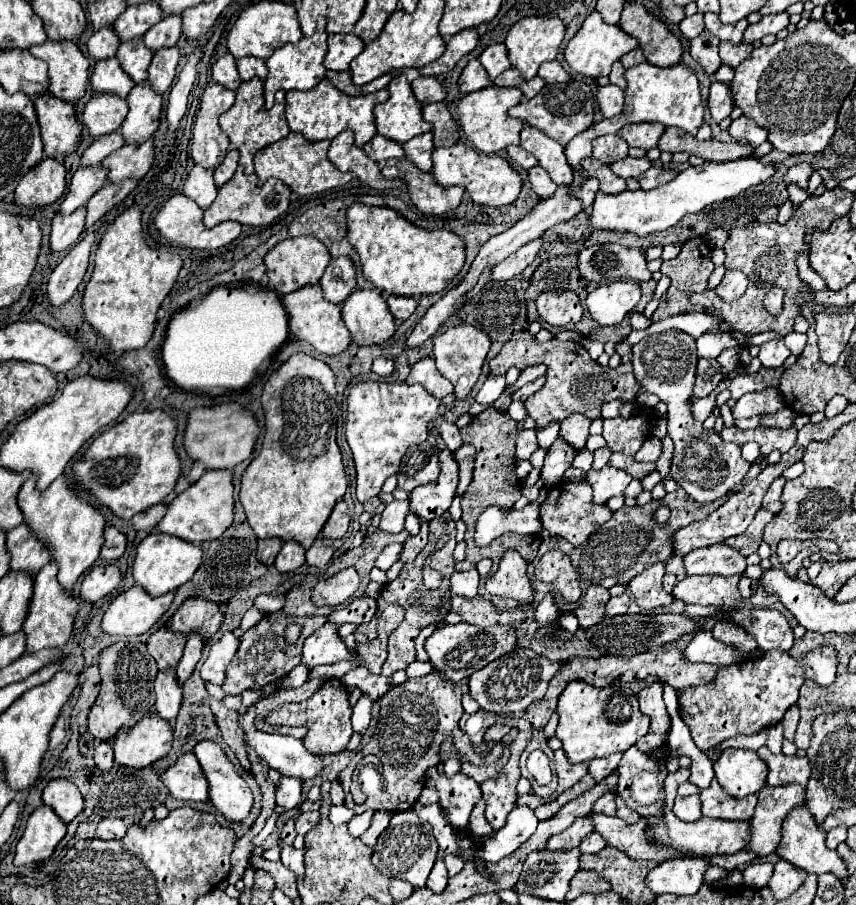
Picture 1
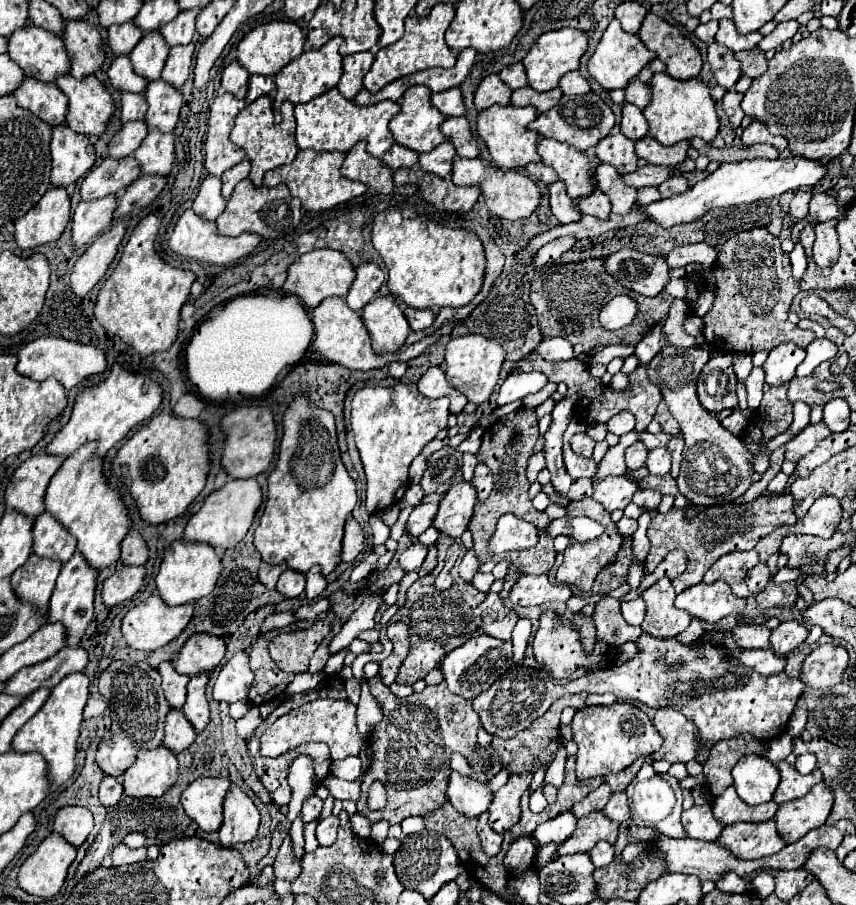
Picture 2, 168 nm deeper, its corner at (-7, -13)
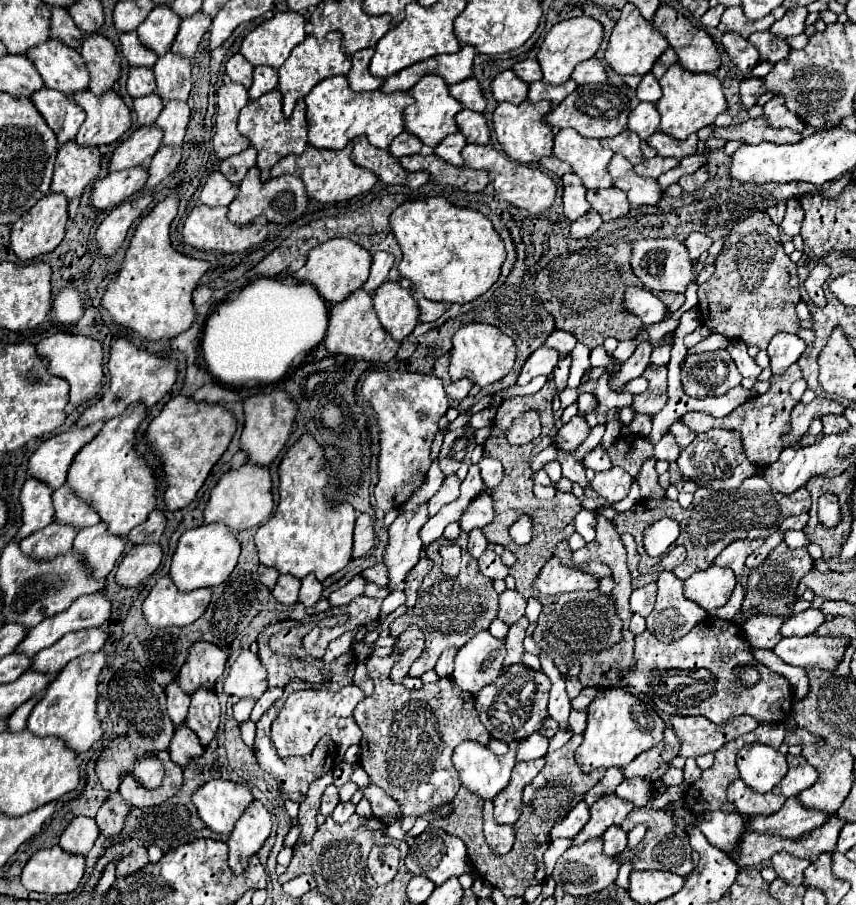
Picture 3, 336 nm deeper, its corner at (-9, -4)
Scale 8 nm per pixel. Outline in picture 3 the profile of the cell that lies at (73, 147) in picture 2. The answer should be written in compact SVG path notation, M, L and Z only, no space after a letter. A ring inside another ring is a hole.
M61 144L55 160L51 192L65 194L67 200L81 196L89 182L101 172L101 152L97 148L77 148L77 144Z

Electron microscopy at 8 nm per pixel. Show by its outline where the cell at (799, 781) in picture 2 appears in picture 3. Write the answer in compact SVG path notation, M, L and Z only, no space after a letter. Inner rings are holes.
M789 754L787 762L789 762L789 772L773 788L773 792L791 798L791 796L799 796L805 788L811 788L815 784L817 770L803 756L791 756Z

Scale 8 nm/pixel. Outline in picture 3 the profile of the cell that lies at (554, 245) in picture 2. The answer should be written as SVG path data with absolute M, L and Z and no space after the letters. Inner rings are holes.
M589 210L587 214L583 214L581 218L577 218L573 224L571 224L571 236L573 238L589 238L599 226L603 224L601 216L593 210Z

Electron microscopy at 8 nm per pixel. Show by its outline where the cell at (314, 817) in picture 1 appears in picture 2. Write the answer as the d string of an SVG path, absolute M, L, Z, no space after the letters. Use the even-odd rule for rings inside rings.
M327 817L327 819L321 819L319 825L317 825L317 841L321 847L329 847L335 843L337 839L337 827L339 827L339 819L337 817Z

